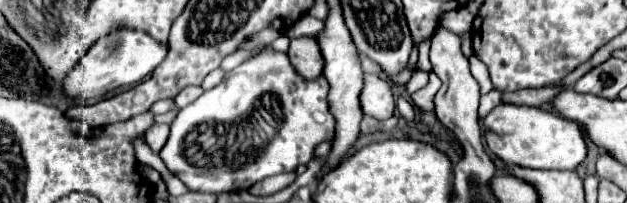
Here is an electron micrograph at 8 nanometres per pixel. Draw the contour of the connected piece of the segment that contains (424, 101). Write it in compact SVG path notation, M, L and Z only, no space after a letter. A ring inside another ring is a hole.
M431 72L431 74L429 74L429 84L423 86L419 92L411 94L413 104L415 104L417 108L425 110L425 112L433 112L433 108L435 108L435 106L433 106L433 98L435 98L435 94L437 94L439 88L441 88L441 80Z

